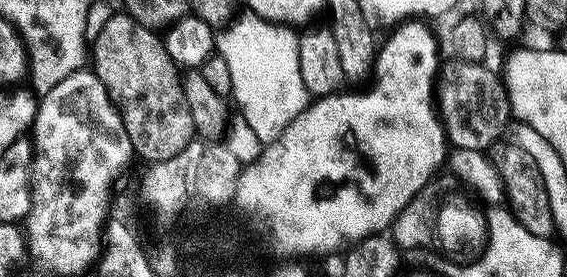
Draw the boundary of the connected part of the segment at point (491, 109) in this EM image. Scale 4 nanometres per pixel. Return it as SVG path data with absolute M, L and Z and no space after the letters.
M450 61L441 70L436 91L436 108L449 144L455 149L468 148L478 152L489 150L489 145L501 139L506 124L512 121L506 82L489 69L489 64L481 61Z

